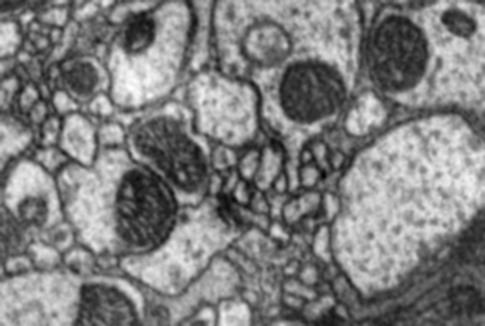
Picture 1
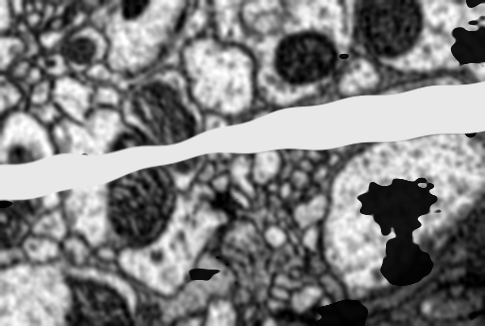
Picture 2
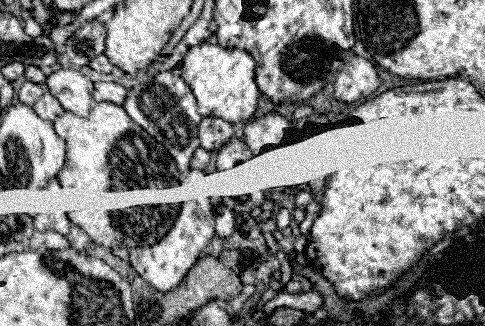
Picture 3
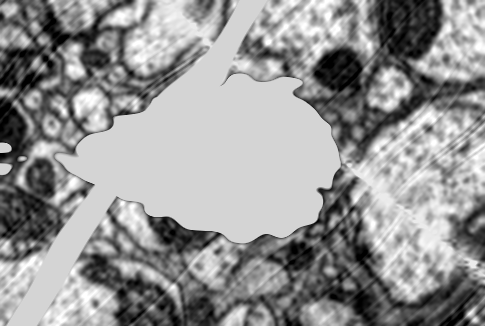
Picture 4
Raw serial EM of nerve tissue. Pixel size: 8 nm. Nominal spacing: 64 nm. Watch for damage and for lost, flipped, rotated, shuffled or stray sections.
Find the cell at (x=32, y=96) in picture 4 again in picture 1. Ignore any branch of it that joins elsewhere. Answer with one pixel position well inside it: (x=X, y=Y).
(x=29, y=96)

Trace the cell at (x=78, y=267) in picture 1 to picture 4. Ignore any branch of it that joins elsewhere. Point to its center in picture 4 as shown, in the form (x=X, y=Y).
(x=126, y=245)

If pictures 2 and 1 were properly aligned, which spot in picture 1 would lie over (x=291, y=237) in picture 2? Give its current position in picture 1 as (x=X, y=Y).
(x=298, y=242)

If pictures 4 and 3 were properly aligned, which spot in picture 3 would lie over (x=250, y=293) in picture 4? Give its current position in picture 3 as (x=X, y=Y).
(x=201, y=299)

